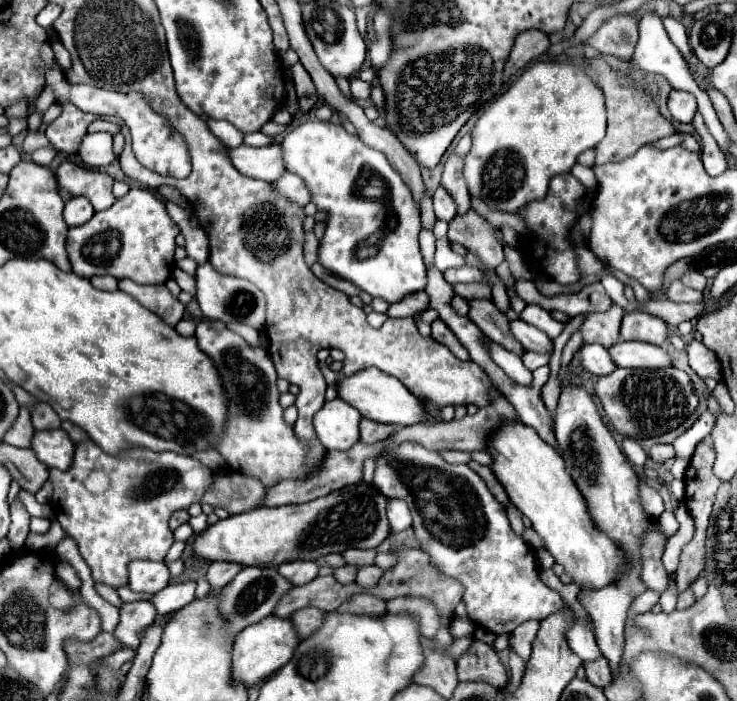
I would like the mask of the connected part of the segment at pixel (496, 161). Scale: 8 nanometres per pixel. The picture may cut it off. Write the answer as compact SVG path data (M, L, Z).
M536 61L502 93L478 119L472 131L472 149L466 155L464 177L470 195L484 199L492 209L514 213L528 201L540 199L548 191L548 181L558 173L568 173L576 157L596 147L606 131L606 105L598 85L572 63Z

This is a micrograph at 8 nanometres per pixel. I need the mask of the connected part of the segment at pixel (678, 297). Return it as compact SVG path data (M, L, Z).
M674 281L668 291L666 291L666 297L670 301L676 301L676 303L700 303L704 299L704 295L700 291L694 291L690 287L686 287L682 281Z

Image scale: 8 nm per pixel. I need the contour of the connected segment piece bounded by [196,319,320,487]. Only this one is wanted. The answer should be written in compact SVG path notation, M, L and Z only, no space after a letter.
M200 319L198 321L196 339L198 339L198 347L214 359L214 363L216 363L220 375L222 375L228 401L230 401L230 419L226 423L226 429L220 437L218 447L216 447L218 453L226 459L226 463L234 471L258 477L266 487L272 487L272 485L276 485L284 479L302 479L312 469L316 469L320 465L320 461L316 461L310 467L306 465L306 449L296 439L292 427L286 425L284 419L282 419L282 407L278 403L280 393L276 389L276 369L274 369L272 359L268 357L268 351L260 349L260 347L250 347L238 333L230 331L224 323L210 321L210 319Z

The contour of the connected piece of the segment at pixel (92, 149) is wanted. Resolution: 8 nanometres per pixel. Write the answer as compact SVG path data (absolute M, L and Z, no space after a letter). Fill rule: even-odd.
M88 133L80 145L80 157L90 167L106 167L116 161L110 133Z

